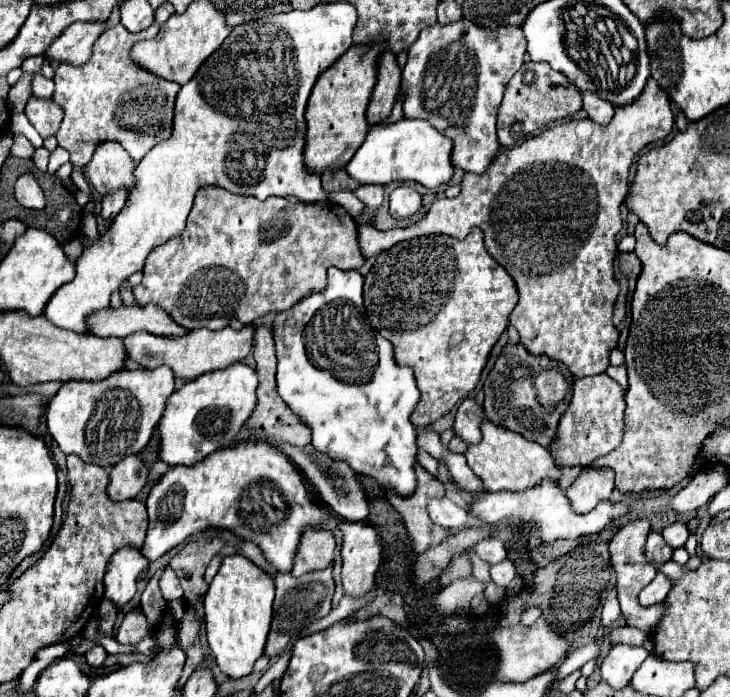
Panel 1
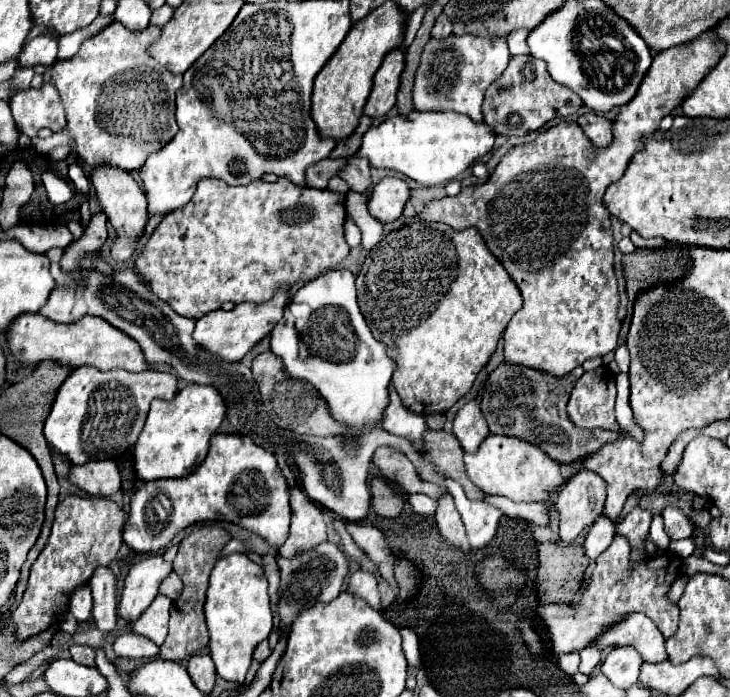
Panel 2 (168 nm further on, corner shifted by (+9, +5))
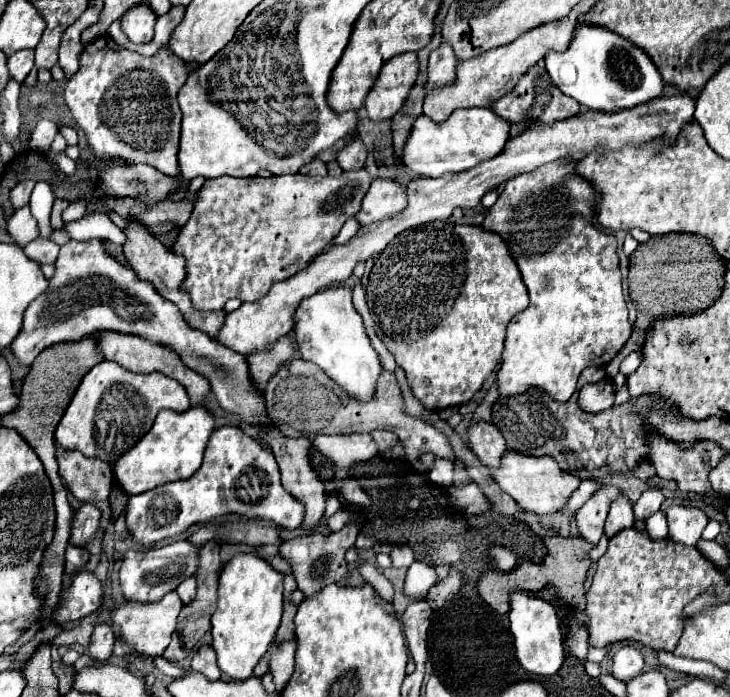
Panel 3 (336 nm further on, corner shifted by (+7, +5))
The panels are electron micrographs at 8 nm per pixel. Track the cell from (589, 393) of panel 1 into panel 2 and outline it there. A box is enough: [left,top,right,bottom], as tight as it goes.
[567,367,615,429]

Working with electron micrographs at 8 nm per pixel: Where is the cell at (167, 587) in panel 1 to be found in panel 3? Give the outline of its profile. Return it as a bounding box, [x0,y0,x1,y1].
[175,577,197,603]

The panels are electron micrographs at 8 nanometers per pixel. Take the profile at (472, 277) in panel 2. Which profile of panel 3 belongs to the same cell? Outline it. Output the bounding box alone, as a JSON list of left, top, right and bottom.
[367,221,529,411]

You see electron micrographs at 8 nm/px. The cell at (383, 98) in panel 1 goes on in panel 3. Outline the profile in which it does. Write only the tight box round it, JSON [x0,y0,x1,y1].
[365,53,417,119]

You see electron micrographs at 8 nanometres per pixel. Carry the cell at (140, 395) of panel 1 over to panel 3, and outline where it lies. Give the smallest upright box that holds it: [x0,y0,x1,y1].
[55,361,189,465]

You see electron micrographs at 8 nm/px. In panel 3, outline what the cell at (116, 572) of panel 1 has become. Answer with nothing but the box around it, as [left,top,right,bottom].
[89,623,115,661]

